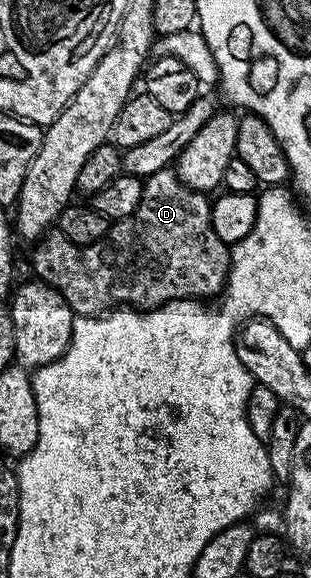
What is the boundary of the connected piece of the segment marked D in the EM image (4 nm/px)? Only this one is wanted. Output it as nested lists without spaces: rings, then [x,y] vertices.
[[[172,168],[161,169],[158,173],[152,174],[150,177],[144,178],[143,188],[141,190],[141,202],[130,217],[123,218],[122,221],[114,221],[109,226],[109,235],[94,245],[76,245],[71,243],[59,231],[53,231],[48,234],[36,246],[37,249],[33,253],[33,273],[38,278],[45,281],[51,287],[57,289],[60,295],[66,299],[67,303],[73,309],[77,317],[99,317],[118,307],[132,307],[138,311],[148,311],[150,309],[158,309],[161,305],[166,305],[169,301],[188,301],[190,299],[209,299],[205,297],[216,298],[218,294],[224,290],[225,281],[229,277],[229,255],[230,246],[225,245],[219,236],[215,235],[212,227],[213,223],[213,207],[210,198],[204,193],[197,193],[194,189],[188,189],[186,185],[180,181],[176,172]]]

